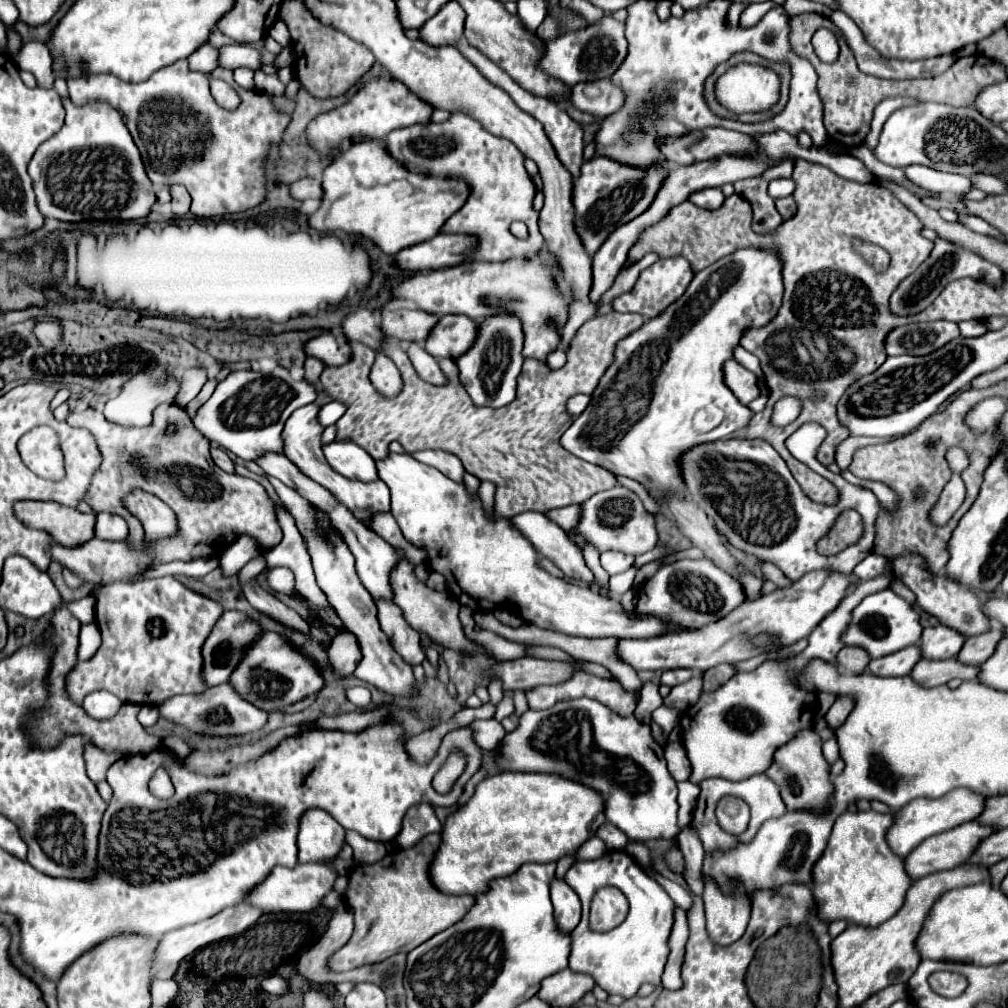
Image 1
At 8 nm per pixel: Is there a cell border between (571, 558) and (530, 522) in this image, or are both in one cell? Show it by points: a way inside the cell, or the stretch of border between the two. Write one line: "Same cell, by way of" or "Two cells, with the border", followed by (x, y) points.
Same cell, by way of (554, 544)

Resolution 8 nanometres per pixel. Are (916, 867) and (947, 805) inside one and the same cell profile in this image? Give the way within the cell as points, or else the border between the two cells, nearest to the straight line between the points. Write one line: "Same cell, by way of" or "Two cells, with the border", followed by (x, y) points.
Two cells, with the border (905, 858), (913, 849), (916, 849), (923, 843), (925, 839), (960, 825)

